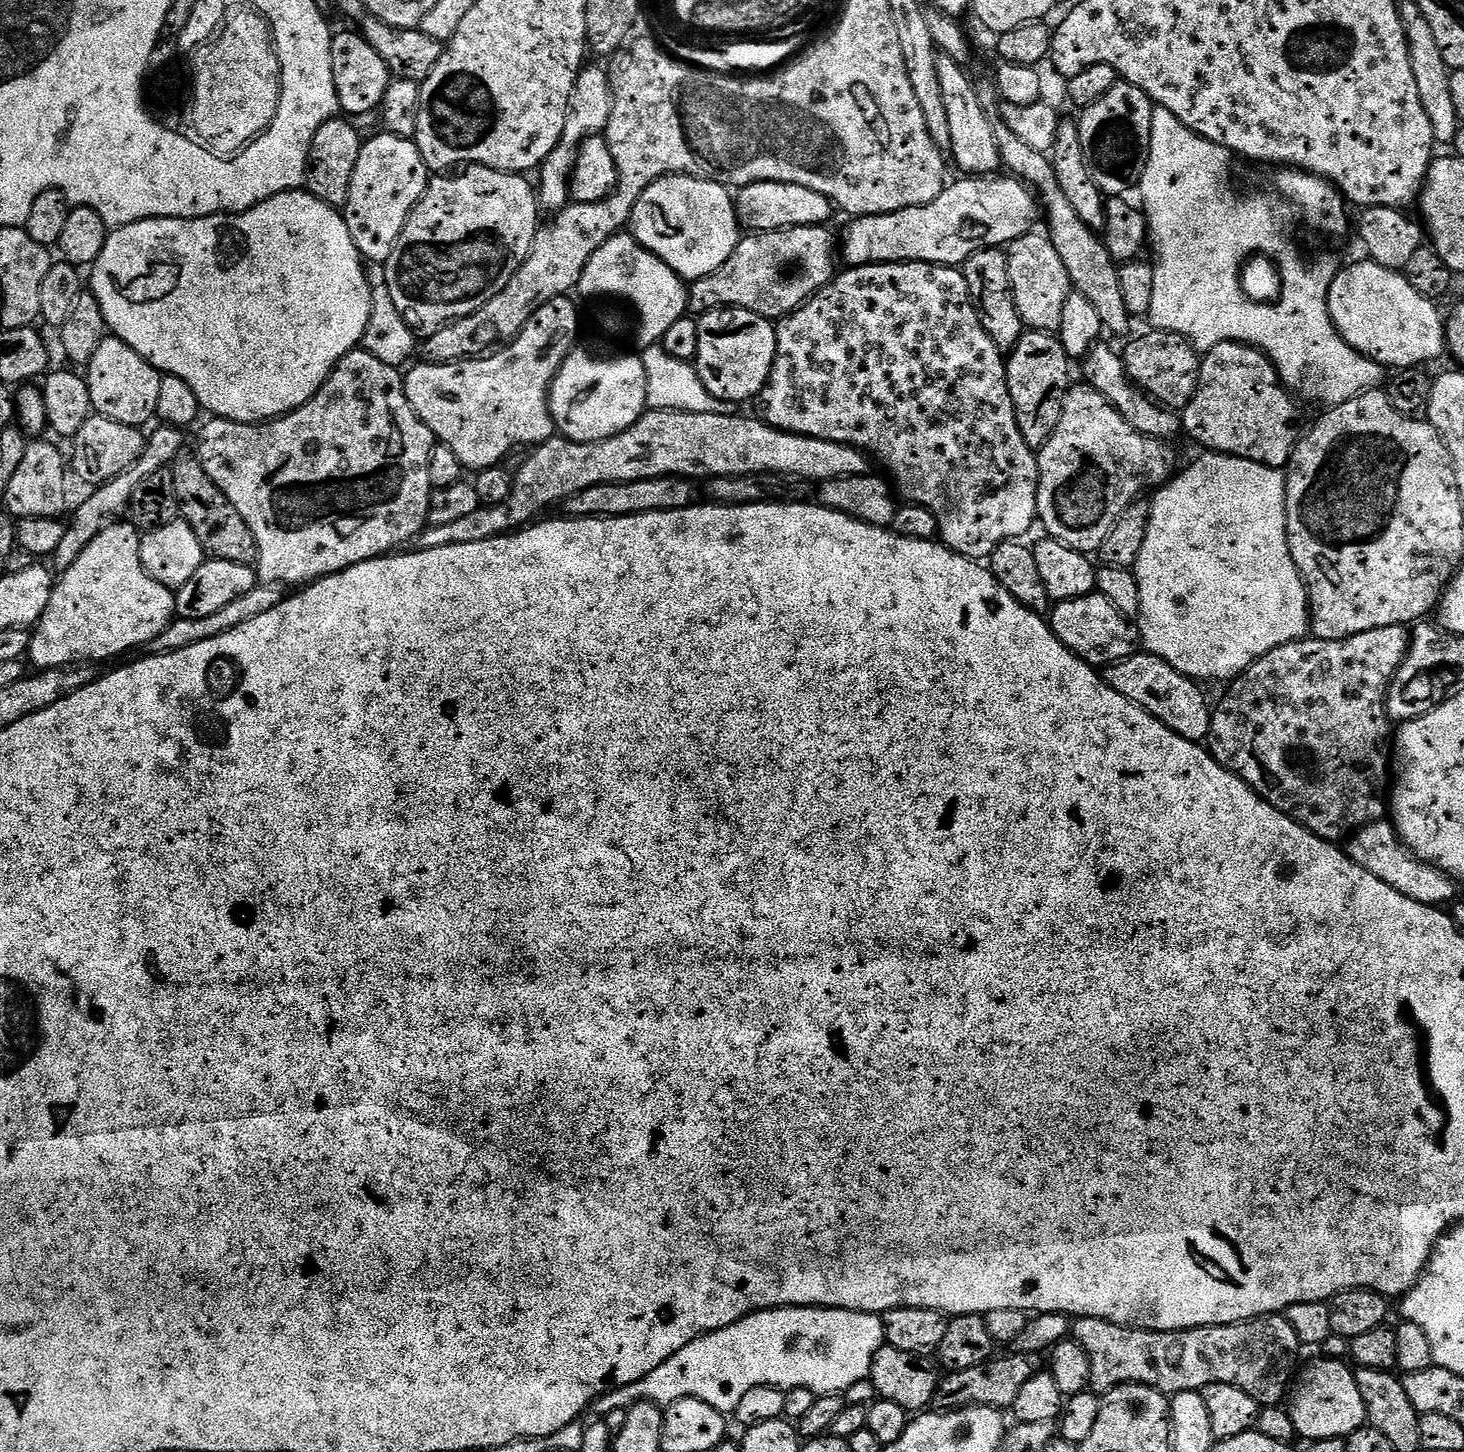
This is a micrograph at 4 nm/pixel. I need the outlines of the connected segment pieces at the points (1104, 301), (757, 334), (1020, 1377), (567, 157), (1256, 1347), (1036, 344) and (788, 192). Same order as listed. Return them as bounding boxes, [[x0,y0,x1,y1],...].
[[992,118,1134,332],[694,308,776,401],[931,1352,1042,1410],[538,66,612,214],[1070,1314,1302,1406],[1006,331,1070,450],[735,182,834,232]]

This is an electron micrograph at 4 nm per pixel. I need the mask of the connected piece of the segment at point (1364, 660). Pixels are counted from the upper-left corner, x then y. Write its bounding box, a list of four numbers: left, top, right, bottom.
[1206,626,1409,842]

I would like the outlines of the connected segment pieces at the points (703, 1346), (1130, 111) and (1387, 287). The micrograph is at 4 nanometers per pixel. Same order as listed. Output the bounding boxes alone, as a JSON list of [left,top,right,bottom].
[[598,1308,885,1417],[1078,82,1153,197],[1328,260,1445,370]]

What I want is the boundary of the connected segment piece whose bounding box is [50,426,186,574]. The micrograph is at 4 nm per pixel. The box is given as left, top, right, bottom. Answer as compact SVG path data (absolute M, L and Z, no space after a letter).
M160 426L153 436L147 437L138 462L134 462L134 466L130 466L130 470L118 474L118 478L93 487L89 491L92 493L77 506L72 521L67 521L62 534L62 542L58 542L58 550L54 550L50 557L50 564L53 564L51 567L57 573L62 574L70 566L74 566L74 562L78 562L78 554L82 554L82 550L86 550L86 546L90 546L90 542L94 542L94 538L98 534L102 534L102 530L106 530L111 524L123 521L127 517L130 498L134 494L134 486L139 486L145 478L150 478L150 474L169 467L172 461L185 451L184 436L186 436L186 432L183 428Z

